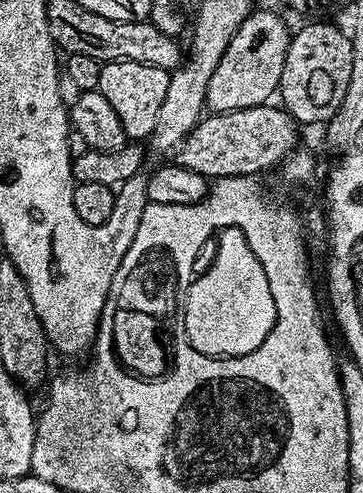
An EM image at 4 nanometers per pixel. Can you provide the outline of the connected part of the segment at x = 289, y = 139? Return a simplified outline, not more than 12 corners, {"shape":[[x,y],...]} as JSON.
{"shape":[[272,105],[201,117],[175,165],[209,180],[260,176],[297,149]]}

